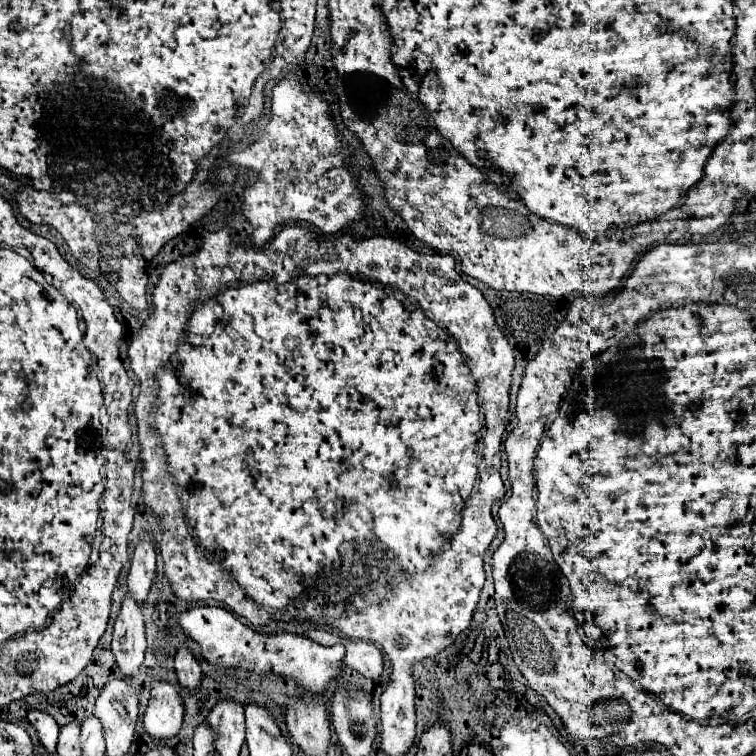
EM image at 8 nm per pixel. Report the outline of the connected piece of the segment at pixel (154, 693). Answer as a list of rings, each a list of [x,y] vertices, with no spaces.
[[[165,679],[153,681],[147,711],[143,715],[145,731],[155,739],[171,739],[183,723],[183,701],[177,687]]]

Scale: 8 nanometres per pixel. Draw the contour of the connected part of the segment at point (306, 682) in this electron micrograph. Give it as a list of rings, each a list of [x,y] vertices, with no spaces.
[[[195,607],[191,611],[181,613],[179,617],[181,629],[201,645],[203,657],[221,667],[241,667],[257,673],[277,673],[283,677],[295,679],[301,687],[311,693],[323,693],[327,683],[341,673],[341,659],[345,655],[343,645],[323,647],[307,637],[275,631],[275,633],[259,633],[253,627],[241,623],[231,611],[221,607]]]

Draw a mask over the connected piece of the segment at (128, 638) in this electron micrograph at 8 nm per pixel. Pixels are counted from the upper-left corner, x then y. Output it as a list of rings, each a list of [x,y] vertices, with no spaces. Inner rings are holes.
[[[127,595],[115,619],[111,651],[115,655],[119,669],[125,675],[131,675],[141,667],[145,649],[147,641],[145,641],[145,623],[141,615],[141,605],[131,595]]]

